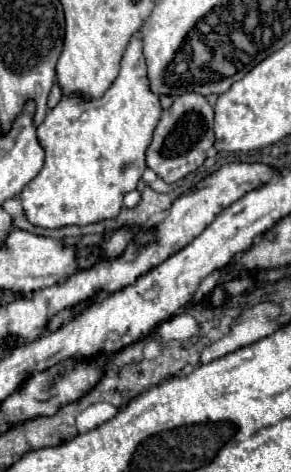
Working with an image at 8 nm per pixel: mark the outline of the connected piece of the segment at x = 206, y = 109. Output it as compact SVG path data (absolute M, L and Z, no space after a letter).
M187 92L183 96L177 96L171 108L163 110L153 132L153 140L147 148L147 166L165 182L177 182L195 172L205 162L213 142L213 108L201 94Z

